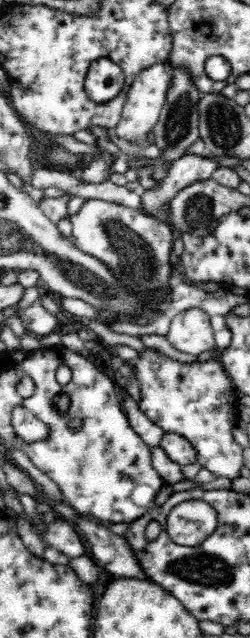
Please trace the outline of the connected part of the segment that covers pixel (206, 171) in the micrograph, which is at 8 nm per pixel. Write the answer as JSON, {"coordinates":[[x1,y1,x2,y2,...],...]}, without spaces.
{"coordinates":[[190,153,173,161,166,178,160,180,153,190,141,191,142,210,160,216,160,207,164,203,168,204,178,191,192,182,210,178,220,166,218,158,204,154]]}

